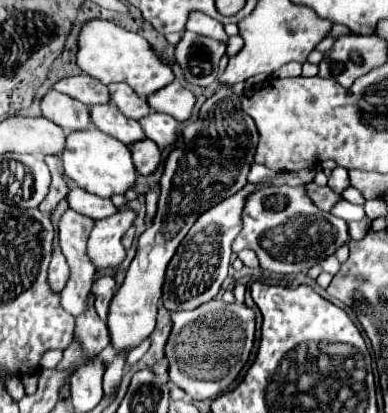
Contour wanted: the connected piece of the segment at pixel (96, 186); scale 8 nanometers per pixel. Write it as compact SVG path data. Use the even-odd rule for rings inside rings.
M95 127L85 131L71 131L67 135L67 147L61 159L65 175L73 179L81 189L99 197L113 197L115 193L125 193L135 185L137 179L137 169L133 165L129 145L117 141L107 133L101 133Z

